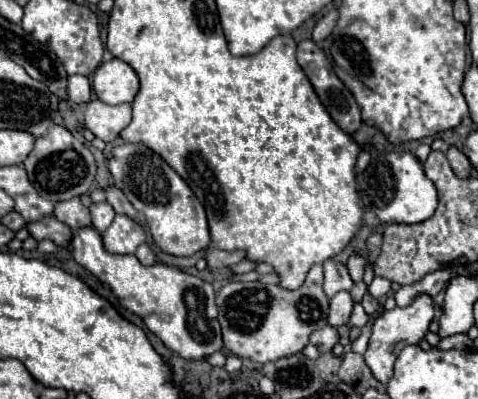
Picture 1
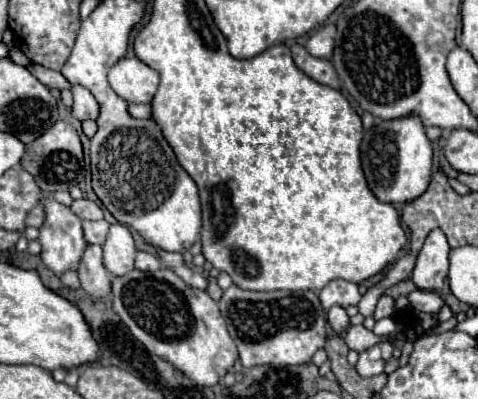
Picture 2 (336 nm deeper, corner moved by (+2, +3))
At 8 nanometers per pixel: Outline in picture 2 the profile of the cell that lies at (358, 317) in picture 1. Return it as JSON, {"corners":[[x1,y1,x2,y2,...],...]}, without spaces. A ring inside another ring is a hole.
{"corners":[[354,325,348,328,346,336,344,336,346,344,350,350,356,350,356,352,362,352,362,350,368,350,370,346,374,346,376,342,380,342,378,336,372,336,372,332,368,332,363,325]]}

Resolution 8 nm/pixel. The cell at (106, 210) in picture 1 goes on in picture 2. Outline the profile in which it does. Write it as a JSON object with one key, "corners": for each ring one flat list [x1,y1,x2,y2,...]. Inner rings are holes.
{"corners":[[80,198,80,200,74,200,70,210,80,218,80,220,102,220,102,210,96,202,88,200,88,198]]}

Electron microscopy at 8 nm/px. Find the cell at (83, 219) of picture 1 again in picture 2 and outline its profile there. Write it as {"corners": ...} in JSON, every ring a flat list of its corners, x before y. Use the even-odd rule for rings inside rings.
{"corners":[[84,220,82,226,84,226,84,236,90,244,100,244,102,246,106,242,106,234,108,234,108,228,110,228,110,224,106,220,98,220,98,222]]}

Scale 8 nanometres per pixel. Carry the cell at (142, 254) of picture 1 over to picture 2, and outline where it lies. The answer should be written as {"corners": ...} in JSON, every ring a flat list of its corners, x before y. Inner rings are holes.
{"corners":[[138,252,138,256,136,256,136,268,142,270,142,272,148,272,148,270,160,270,162,264,160,264,160,260,154,254,150,254,150,252]]}

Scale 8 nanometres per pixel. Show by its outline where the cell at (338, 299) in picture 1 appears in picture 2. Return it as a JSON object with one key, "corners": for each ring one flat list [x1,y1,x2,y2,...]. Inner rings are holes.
{"corners":[[334,306,334,308,328,312,328,324,332,326,332,330,334,330,338,336,346,334,346,330,348,330,348,326,350,326,346,310,340,308,340,306]]}

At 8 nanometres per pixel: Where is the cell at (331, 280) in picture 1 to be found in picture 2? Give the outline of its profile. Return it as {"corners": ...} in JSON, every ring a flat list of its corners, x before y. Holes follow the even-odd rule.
{"corners":[[332,280,330,284,326,284,320,292,318,298,322,302,324,312,328,312,332,306,356,306,360,302,360,292,358,292,358,284,354,282,346,282,346,280]]}

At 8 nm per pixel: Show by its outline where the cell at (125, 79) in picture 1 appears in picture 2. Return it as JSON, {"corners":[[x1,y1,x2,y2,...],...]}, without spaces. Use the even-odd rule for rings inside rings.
{"corners":[[130,56,120,60,116,66,112,66,108,74,112,90,124,98,126,102,144,104,152,102,160,76,156,70,152,70,148,64,144,64,140,58]]}

